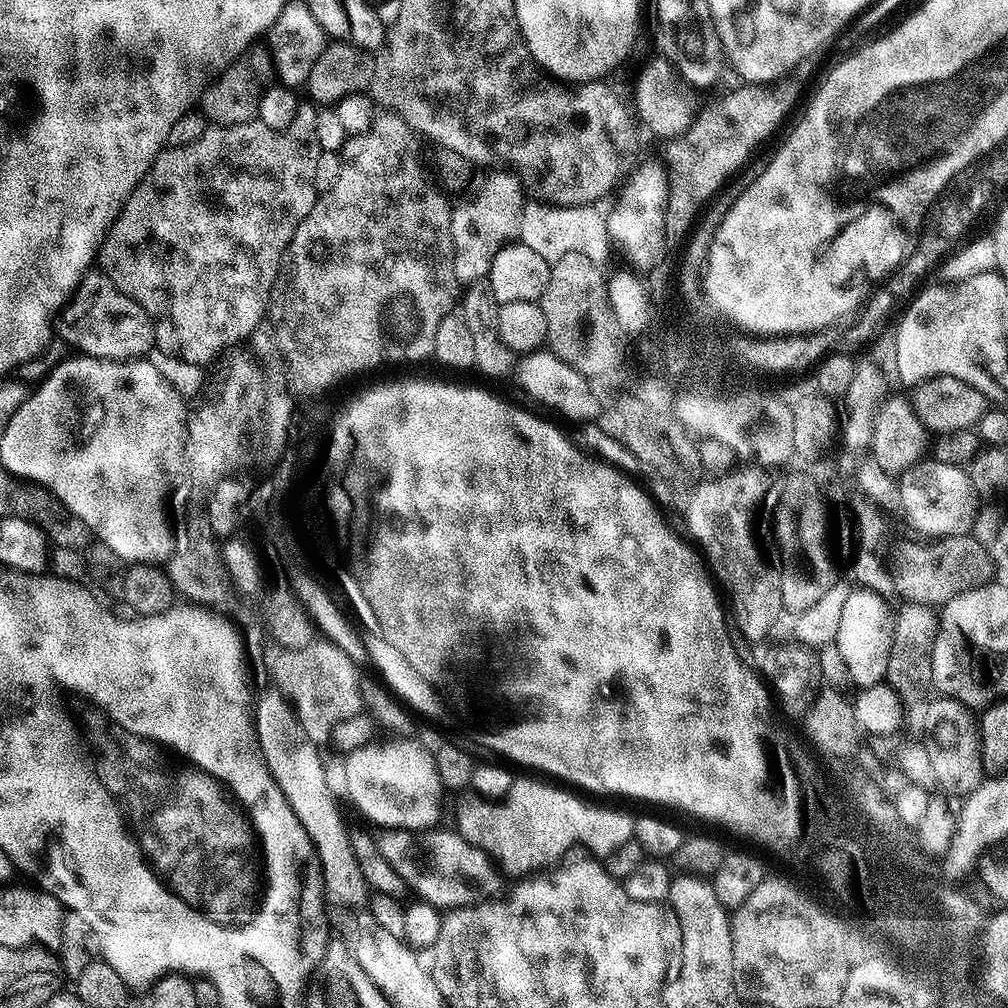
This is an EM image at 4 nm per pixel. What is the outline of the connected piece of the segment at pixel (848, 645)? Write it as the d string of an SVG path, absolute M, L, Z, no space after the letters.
M860 586L853 590L846 602L843 603L842 616L839 619L834 643L846 664L847 679L852 684L856 683L856 688L860 690L879 684L886 677L886 662L890 654L894 616L890 608L888 612L888 606L885 602L886 600L881 595Z

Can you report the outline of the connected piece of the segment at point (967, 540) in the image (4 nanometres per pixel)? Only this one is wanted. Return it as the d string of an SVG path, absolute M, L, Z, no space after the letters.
M975 535L967 536L946 536L933 539L931 542L920 542L924 544L915 544L912 540L904 540L901 544L896 544L892 548L892 562L890 560L890 573L892 578L892 587L895 595L900 595L901 601L910 604L931 604L933 606L942 606L950 602L958 594L966 590L974 590L989 583L993 579L994 571L989 549L983 544L980 545L975 540Z

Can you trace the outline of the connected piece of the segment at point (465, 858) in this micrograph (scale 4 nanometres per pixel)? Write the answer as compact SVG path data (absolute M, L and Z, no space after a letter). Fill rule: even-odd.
M386 828L375 833L374 839L382 858L394 866L404 879L405 885L417 892L421 901L430 903L439 910L463 908L483 901L483 896L492 896L501 891L502 880L494 873L497 865L488 853L475 848L455 830L408 831Z

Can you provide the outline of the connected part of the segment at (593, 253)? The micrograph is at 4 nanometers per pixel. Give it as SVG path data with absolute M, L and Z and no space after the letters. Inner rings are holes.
M535 198L529 199L522 210L522 226L519 243L530 246L530 250L542 254L542 258L554 261L566 254L584 254L595 264L603 265L610 252L608 221L605 213L596 206L564 208L560 204L546 204Z

